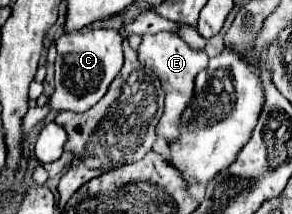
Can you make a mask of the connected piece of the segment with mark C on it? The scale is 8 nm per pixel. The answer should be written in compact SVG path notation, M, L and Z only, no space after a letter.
M94 29L86 33L70 33L62 35L56 43L56 87L50 95L48 105L28 109L22 119L22 133L30 133L30 129L40 123L42 117L50 111L76 111L82 113L96 105L104 95L118 71L122 69L124 53L122 53L122 37L114 29Z

